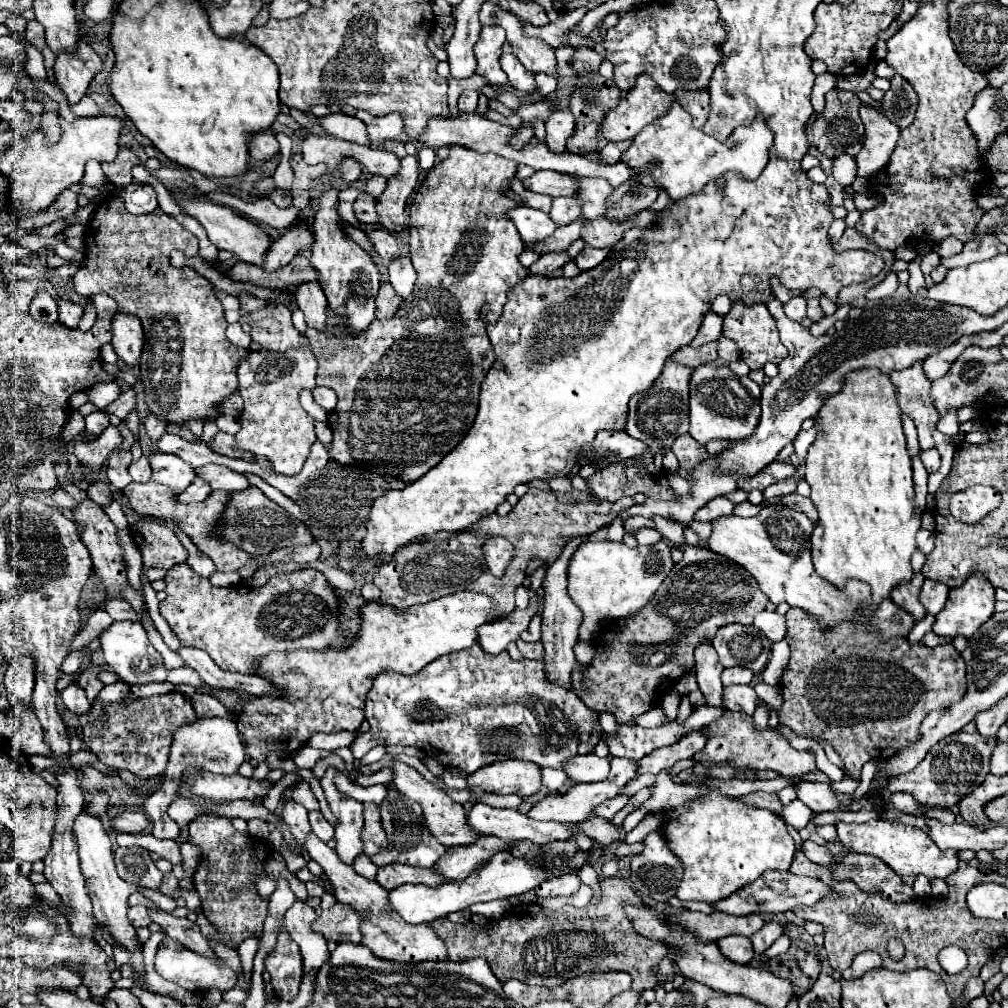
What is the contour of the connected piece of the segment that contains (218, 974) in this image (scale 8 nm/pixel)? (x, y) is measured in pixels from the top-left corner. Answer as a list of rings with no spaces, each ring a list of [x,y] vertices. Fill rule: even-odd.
[[[167,943],[167,945],[161,945],[157,955],[155,955],[155,971],[167,979],[167,981],[173,981],[177,985],[181,985],[183,989],[189,989],[189,991],[209,991],[213,987],[221,989],[221,991],[229,991],[235,987],[237,983],[237,975],[231,971],[231,967],[225,963],[225,961],[215,961],[215,959],[209,959],[209,957],[203,957],[195,951],[189,951],[185,947],[173,947],[173,943]]]

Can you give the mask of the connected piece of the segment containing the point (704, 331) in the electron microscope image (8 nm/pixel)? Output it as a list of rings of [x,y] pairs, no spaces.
[[[707,313],[705,315],[705,321],[699,329],[699,335],[691,341],[693,347],[701,347],[703,343],[709,343],[709,341],[717,341],[719,335],[721,335],[721,327],[723,327],[723,317],[715,315],[715,313]]]

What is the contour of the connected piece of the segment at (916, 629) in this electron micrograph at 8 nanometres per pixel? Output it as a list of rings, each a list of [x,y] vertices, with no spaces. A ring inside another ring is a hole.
[[[927,614],[921,621],[917,622],[907,636],[909,643],[921,642],[925,633],[932,630],[935,622],[935,616]]]

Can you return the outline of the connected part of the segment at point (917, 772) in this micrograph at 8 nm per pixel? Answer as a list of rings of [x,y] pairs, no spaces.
[[[979,731],[953,733],[945,739],[941,739],[941,743],[937,743],[933,747],[933,751],[929,751],[929,755],[913,771],[903,773],[897,779],[893,779],[887,785],[887,789],[891,793],[897,793],[897,791],[909,793],[909,795],[913,795],[913,799],[917,799],[923,805],[953,807],[965,795],[969,795],[975,787],[979,787],[981,781],[985,781],[995,745],[997,745],[997,739],[985,739]]]

